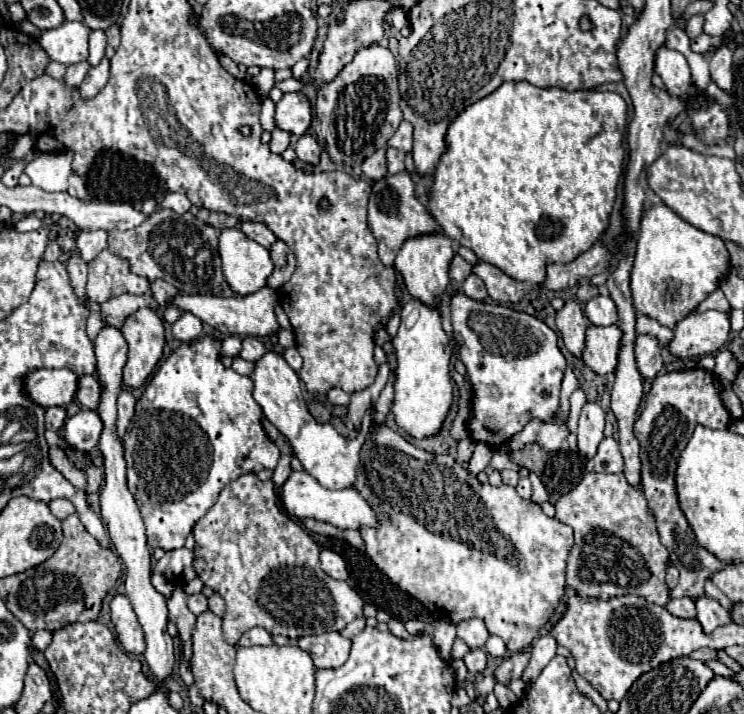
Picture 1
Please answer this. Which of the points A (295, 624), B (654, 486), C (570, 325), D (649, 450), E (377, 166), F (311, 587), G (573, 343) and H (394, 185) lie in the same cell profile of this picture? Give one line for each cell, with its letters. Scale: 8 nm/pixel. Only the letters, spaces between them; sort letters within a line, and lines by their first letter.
A F
B D
C G
E
H

